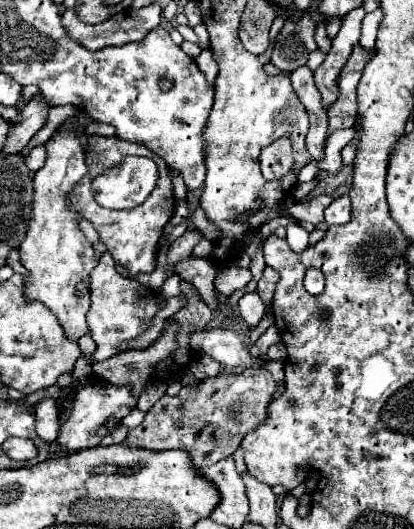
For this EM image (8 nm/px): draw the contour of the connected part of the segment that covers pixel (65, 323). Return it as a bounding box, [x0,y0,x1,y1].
[18,124,100,342]

